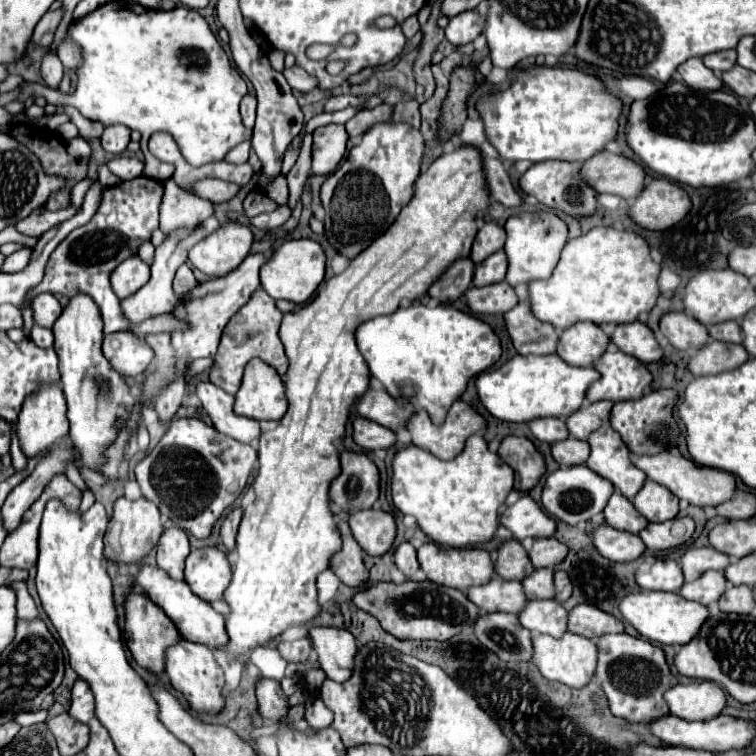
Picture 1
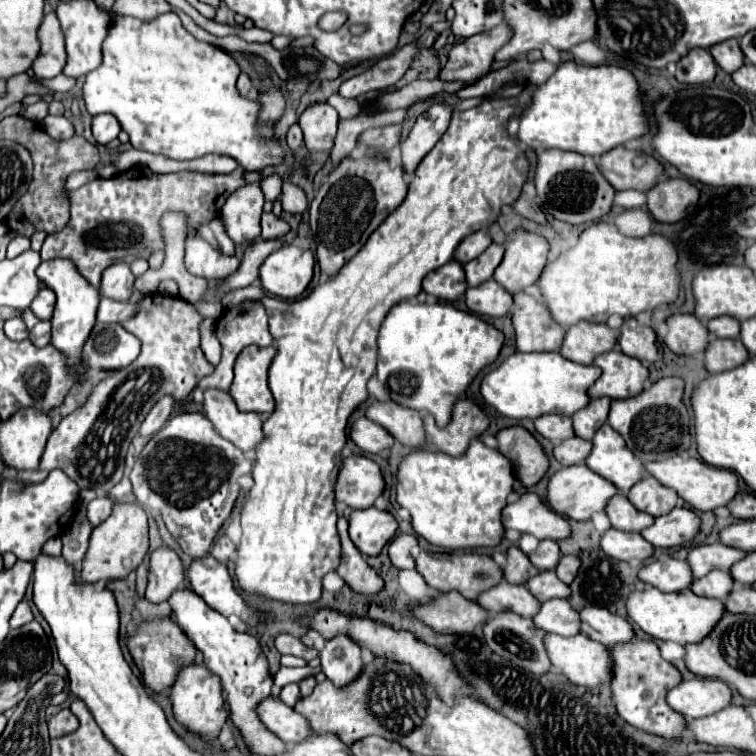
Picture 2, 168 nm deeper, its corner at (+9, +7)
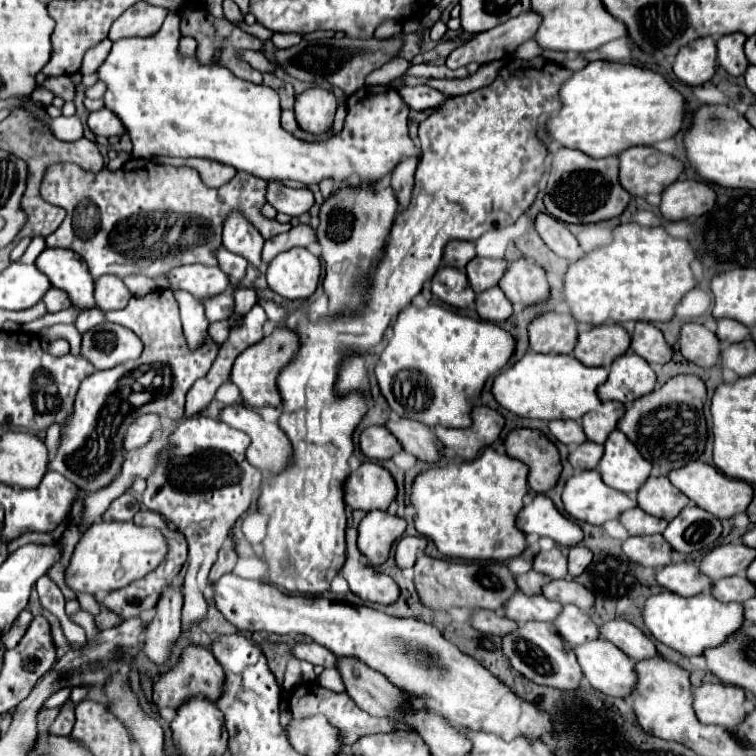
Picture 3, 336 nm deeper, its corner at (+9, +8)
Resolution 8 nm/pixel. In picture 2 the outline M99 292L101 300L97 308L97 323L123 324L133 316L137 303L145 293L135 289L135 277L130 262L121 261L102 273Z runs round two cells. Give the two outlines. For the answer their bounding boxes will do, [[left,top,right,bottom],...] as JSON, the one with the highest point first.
[[99,261,135,303],[97,289,145,325]]

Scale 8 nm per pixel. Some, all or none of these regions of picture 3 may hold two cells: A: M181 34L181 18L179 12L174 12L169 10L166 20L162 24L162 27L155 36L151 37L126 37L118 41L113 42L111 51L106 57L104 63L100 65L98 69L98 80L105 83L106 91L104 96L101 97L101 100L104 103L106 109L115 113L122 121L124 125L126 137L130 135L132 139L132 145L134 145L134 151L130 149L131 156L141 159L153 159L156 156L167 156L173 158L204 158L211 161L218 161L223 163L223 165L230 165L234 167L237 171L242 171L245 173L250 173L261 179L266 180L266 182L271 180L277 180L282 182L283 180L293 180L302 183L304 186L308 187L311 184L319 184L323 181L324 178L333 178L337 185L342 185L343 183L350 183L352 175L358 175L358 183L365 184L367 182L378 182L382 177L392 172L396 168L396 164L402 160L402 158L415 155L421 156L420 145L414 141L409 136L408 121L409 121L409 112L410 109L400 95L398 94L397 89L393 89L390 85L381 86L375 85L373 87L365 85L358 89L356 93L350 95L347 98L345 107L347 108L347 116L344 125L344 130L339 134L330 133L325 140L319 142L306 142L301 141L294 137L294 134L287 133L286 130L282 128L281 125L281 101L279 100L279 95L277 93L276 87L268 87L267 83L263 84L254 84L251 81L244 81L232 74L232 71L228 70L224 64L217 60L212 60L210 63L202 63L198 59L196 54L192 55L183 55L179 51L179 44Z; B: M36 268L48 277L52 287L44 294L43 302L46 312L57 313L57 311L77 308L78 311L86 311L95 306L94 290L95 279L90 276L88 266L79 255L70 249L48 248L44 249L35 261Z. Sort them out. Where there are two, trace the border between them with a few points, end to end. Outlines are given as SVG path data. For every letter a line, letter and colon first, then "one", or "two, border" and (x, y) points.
A: one
B: two, border (52, 287), (54, 286), (62, 290), (67, 295), (72, 306)

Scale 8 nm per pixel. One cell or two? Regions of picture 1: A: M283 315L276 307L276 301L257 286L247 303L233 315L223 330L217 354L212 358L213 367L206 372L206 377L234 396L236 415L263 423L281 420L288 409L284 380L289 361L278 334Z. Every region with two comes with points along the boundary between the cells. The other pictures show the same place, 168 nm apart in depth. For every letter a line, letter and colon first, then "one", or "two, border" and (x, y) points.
A: two, border (283, 380), (264, 360), (255, 357), (244, 367), (240, 385), (233, 395)

